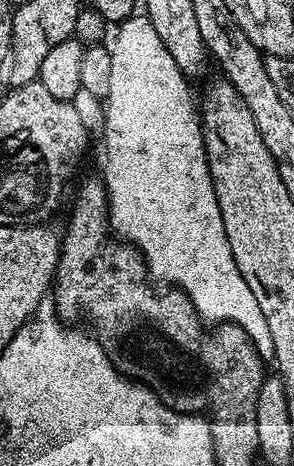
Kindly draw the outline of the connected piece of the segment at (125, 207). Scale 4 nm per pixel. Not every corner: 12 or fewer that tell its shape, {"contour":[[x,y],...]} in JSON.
{"contour":[[153,21],[110,44],[109,227],[207,325],[271,351],[188,76]]}

